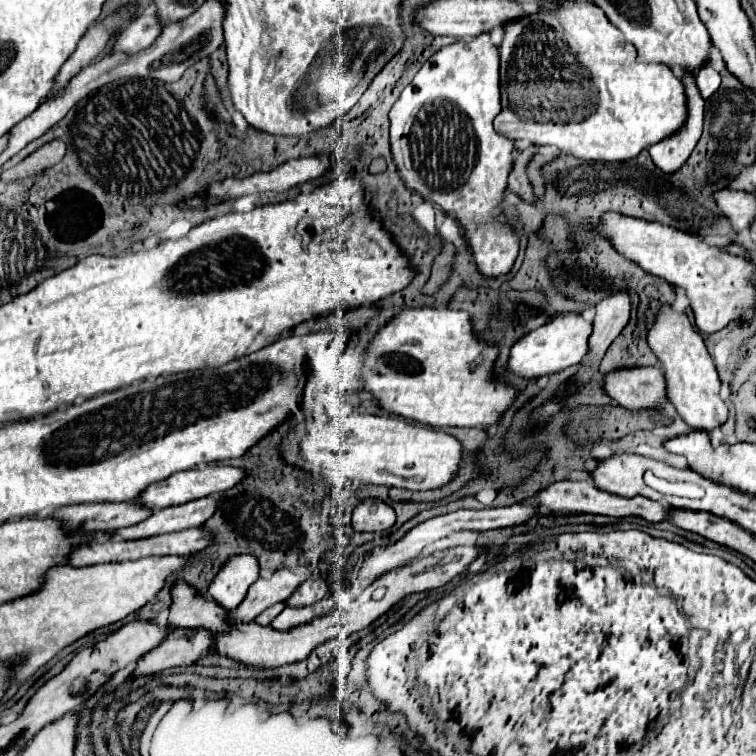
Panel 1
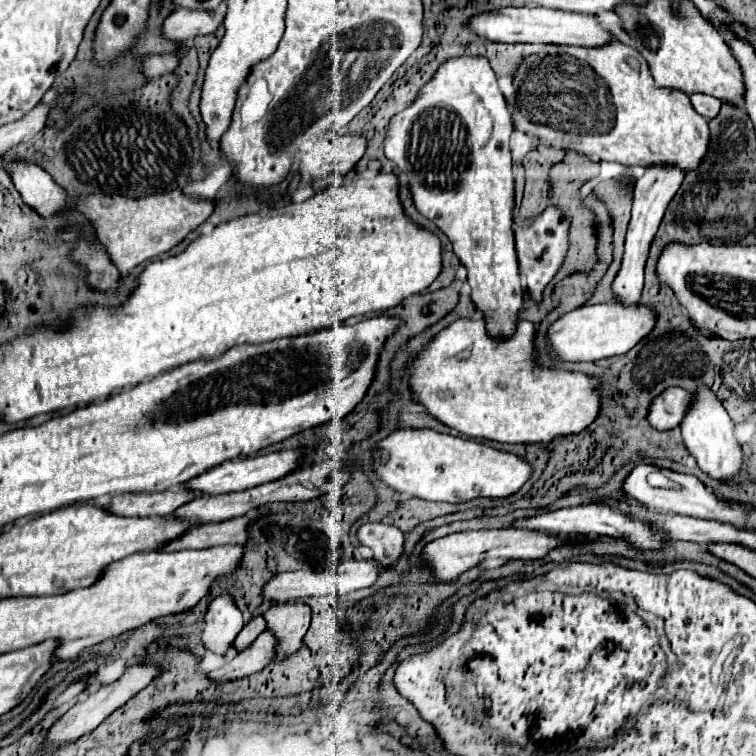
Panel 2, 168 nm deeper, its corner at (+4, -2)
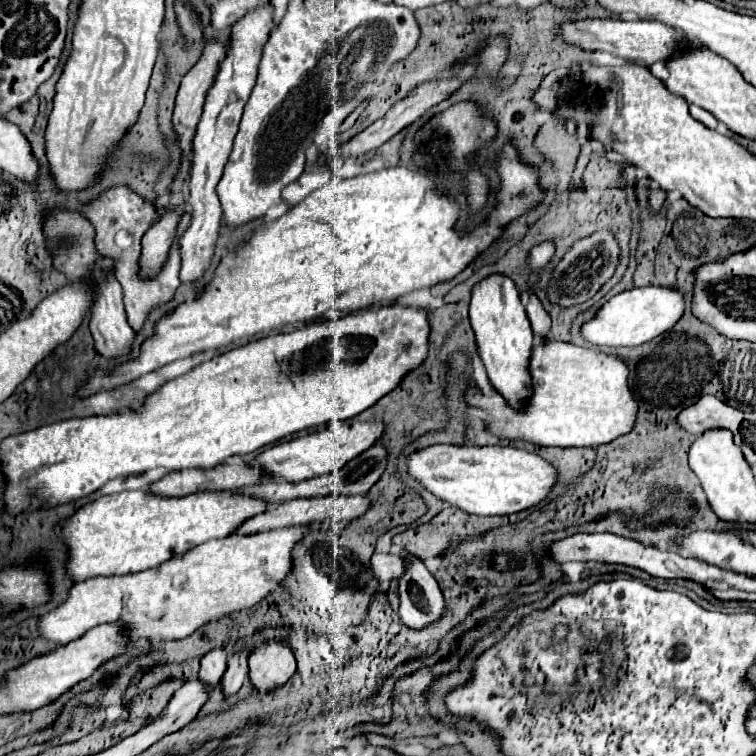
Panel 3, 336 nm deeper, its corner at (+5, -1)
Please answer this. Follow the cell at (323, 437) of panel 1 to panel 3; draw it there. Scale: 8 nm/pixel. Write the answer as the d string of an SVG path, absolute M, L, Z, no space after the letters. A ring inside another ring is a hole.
M436 444L412 454L408 468L410 474L426 486L426 490L476 516L508 516L532 510L550 496L558 480L558 472L544 458L510 446L474 448L466 444Z

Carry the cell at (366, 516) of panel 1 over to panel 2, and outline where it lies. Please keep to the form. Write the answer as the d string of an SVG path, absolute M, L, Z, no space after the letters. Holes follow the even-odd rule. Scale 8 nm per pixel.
M363 523L357 529L357 539L361 545L373 551L373 557L383 565L389 567L401 555L403 549L403 533L395 525L385 523Z

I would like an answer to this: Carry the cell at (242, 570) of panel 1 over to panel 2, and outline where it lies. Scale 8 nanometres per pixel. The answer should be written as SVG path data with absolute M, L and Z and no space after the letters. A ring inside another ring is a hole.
M231 593L217 595L205 613L205 629L203 629L203 643L209 651L217 655L225 655L235 641L237 633L243 627L241 611L233 601Z

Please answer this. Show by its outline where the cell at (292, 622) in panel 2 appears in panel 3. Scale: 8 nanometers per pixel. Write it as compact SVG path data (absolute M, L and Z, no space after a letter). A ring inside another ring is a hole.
M270 642L260 646L248 660L250 664L250 682L256 692L270 694L276 688L284 686L288 678L296 672L296 658L292 648Z

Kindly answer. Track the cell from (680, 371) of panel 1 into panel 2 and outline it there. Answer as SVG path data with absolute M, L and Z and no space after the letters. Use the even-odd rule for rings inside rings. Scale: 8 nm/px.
M699 385L697 391L691 393L691 403L679 427L685 447L693 453L697 465L705 473L709 473L715 479L725 479L725 477L733 477L739 471L743 463L743 455L741 455L739 441L733 437L733 421L727 415L721 399L707 385Z

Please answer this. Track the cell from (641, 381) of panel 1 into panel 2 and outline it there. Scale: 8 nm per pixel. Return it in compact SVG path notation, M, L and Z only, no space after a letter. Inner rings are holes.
M667 387L661 395L657 395L647 411L647 421L655 429L673 429L681 423L685 415L685 405L689 405L689 393L681 387Z

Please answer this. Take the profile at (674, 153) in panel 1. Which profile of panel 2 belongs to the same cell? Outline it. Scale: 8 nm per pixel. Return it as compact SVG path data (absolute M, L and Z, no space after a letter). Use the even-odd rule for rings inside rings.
M649 165L643 169L643 175L637 179L635 197L633 197L633 213L631 213L631 223L627 229L627 239L625 239L625 253L623 253L621 267L611 285L615 301L623 305L635 305L639 301L641 291L643 291L643 267L647 261L651 239L655 237L661 217L671 197L677 193L683 177L685 177L685 171L681 171L677 165Z

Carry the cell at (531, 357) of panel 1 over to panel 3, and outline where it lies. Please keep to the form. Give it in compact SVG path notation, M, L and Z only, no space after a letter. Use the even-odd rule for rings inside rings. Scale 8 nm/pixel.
M644 286L626 290L610 298L598 316L582 326L584 338L600 348L622 348L622 346L640 346L664 332L668 332L684 314L684 294L676 288L666 286Z

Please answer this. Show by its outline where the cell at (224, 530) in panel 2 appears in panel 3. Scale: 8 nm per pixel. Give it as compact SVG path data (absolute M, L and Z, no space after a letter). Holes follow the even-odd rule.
M300 498L290 500L284 504L276 504L268 512L262 512L250 520L246 520L236 532L238 534L256 534L266 532L272 528L286 528L286 526L298 526L298 524L312 524L326 520L330 516L336 518L354 518L360 516L360 508L352 508L350 498Z

